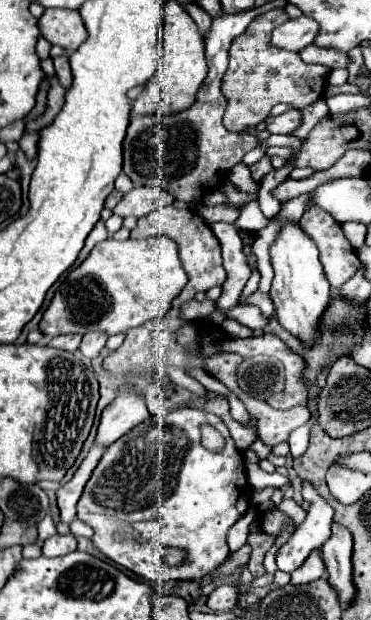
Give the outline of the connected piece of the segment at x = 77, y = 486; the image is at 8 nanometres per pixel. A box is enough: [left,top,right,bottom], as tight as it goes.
[56,446,106,522]

